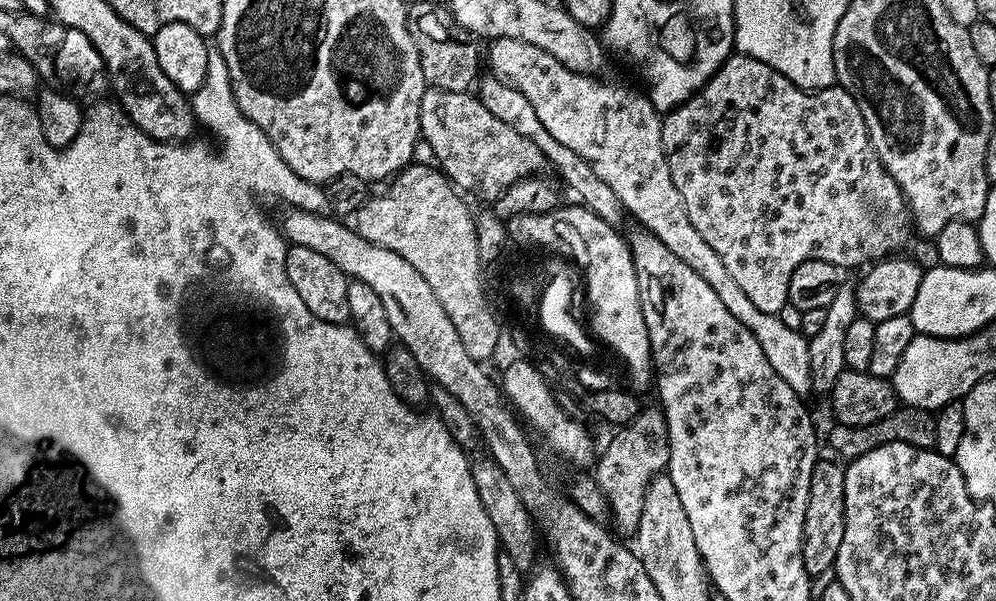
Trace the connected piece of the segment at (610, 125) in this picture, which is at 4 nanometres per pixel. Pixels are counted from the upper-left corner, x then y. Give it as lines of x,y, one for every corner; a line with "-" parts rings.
502,38
491,41
487,46
486,64
492,67
489,68
491,75
526,94
542,126
546,126
562,146
590,162
594,174
598,174
598,178
618,194
618,202
625,213
631,219
633,216
639,227
654,233
671,252
682,258
682,262
686,262
686,266
690,266
690,270
694,270
694,274
698,274
698,278
706,281
706,286
718,294
726,310
730,310
730,314
734,314
734,318
754,334
758,346
762,346
762,354
766,354
766,362
774,366
778,378
782,378
782,382
786,382
786,386
801,398
807,397
807,392
813,391
809,339
800,331
790,330
779,315
758,310
758,306
754,306
754,302
750,302
738,287
738,282
734,282
722,258
718,258
702,234
694,230
694,222
690,222
690,214
686,214
682,194
678,194
678,186
674,186
674,178
670,178
670,166
662,146
661,113
656,111
647,95
643,91
623,88
620,84
607,84
600,80
604,78
570,70
562,66
558,58
546,54
546,50
530,46
530,42

